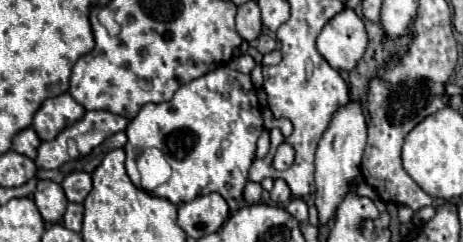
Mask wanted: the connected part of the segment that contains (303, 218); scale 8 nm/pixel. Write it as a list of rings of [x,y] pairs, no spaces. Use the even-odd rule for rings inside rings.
[[[291,198],[291,202],[287,204],[287,212],[299,222],[307,222],[307,204],[301,198]]]

